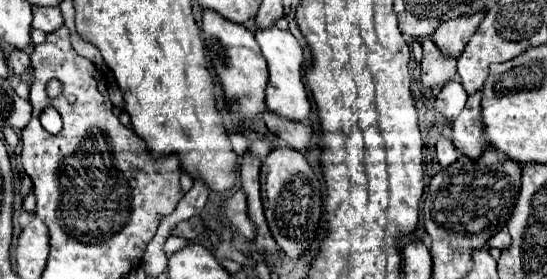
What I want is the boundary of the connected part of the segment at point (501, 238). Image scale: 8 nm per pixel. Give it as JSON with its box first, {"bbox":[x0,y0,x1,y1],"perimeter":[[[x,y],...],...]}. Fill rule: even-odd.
{"bbox":[487,232,511,250],"perimeter":[[[499,232],[495,234],[489,242],[487,242],[487,248],[499,248],[499,250],[507,250],[511,244],[511,238],[507,232]]]}

